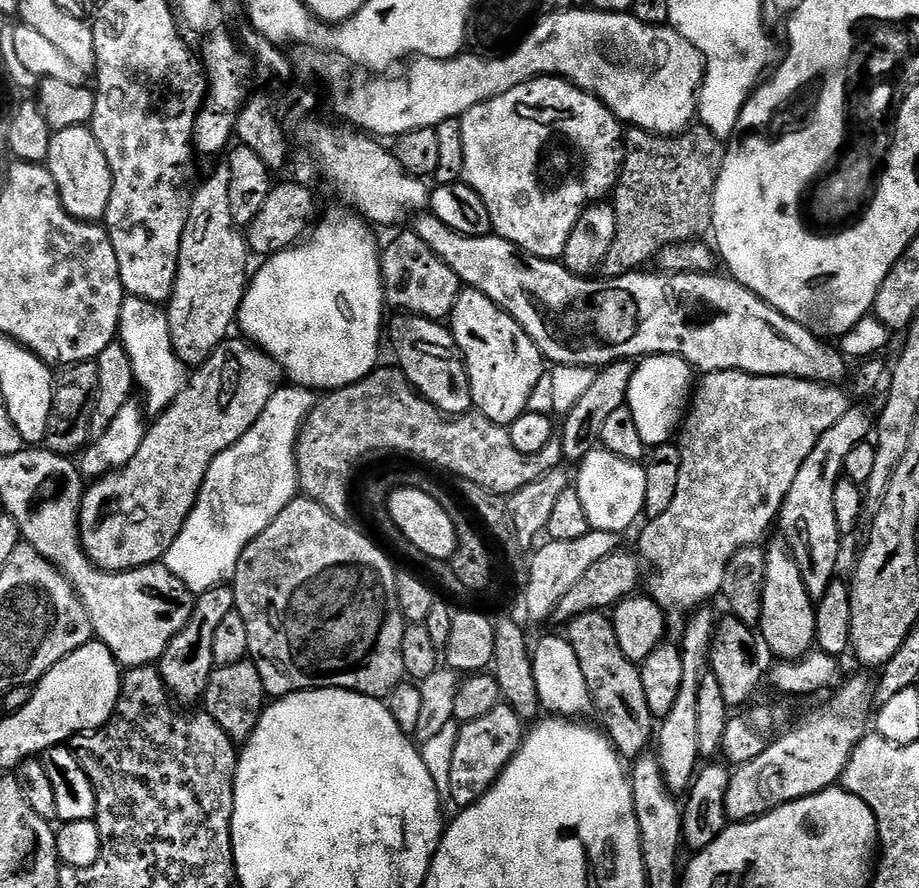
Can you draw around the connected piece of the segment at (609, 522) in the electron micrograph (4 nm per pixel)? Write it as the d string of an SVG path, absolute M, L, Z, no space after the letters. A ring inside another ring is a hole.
M597 446L586 454L578 462L578 467L574 472L574 486L578 490L578 498L582 498L582 506L586 509L586 518L590 518L590 529L598 532L614 532L624 534L624 531L644 516L644 503L646 502L646 470L644 464L618 458L618 454L610 454L610 450Z

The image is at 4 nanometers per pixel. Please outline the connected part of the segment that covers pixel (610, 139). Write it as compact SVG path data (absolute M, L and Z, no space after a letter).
M537 76L535 80L527 80L525 84L514 86L514 90L506 90L506 94L498 98L490 98L474 106L459 117L459 122L462 126L462 147L466 150L463 183L469 184L480 195L482 202L486 202L486 210L490 210L492 232L532 256L559 261L566 250L566 238L570 238L570 230L574 230L578 218L590 204L603 201L616 187L616 181L620 178L620 165L624 163L626 155L622 121L598 97L582 91L569 80L561 80L558 76Z

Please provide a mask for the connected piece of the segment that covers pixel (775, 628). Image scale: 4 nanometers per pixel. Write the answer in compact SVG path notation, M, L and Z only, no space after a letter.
M776 538L764 553L764 593L758 636L763 647L780 660L797 661L813 651L816 642L816 610L802 582L802 574L783 539Z

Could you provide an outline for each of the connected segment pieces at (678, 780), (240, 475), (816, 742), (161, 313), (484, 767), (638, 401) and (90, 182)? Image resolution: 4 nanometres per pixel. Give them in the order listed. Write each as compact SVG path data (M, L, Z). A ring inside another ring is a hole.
M708 606L695 609L689 615L692 617L684 628L684 637L679 637L678 643L682 654L682 686L678 690L678 702L674 702L670 714L666 714L659 721L658 731L654 736L654 755L656 761L660 763L662 778L669 792L673 794L687 793L702 764L702 757L698 750L698 690L702 678L710 672L712 639L718 623L718 616L715 616L710 609L711 607Z
M277 387L266 410L262 410L258 422L254 422L251 430L237 444L218 454L218 458L214 458L202 482L202 490L198 494L194 510L186 518L178 538L174 538L174 546L170 546L170 550L164 556L162 563L193 594L227 585L236 572L238 558L242 558L242 550L246 550L248 543L258 538L258 534L262 534L262 530L266 530L266 526L270 526L270 522L274 522L274 518L282 514L282 510L291 500L297 499L296 440L300 436L300 428L304 425L305 418L316 407L318 396L310 388L284 387Z
M864 680L850 681L821 712L814 713L785 736L773 739L758 758L739 765L732 772L724 799L729 821L756 820L784 804L839 785L850 754L866 735L864 711L868 700L870 704L870 684Z
M125 295L118 340L130 358L139 391L144 391L143 403L146 405L147 415L152 418L159 416L186 387L186 366L176 356L174 342L170 338L167 311L159 304L151 304L142 298Z
M503 702L496 704L490 714L482 714L482 718L474 718L474 722L469 724L460 724L458 742L454 742L454 762L450 762L447 799L452 799L460 810L481 800L502 774L502 770L506 770L506 766L524 743L525 735L525 721L521 720L511 706Z
M645 356L630 378L626 406L638 425L645 446L667 444L677 435L694 395L694 369L680 356Z
M74 126L61 132L53 132L46 167L58 186L62 206L74 219L103 221L110 206L112 175L106 162L106 154L102 154L102 146L98 146L98 138L94 138L91 127Z

